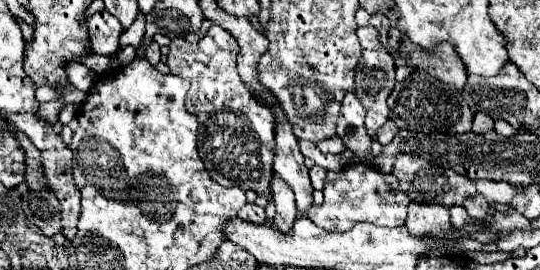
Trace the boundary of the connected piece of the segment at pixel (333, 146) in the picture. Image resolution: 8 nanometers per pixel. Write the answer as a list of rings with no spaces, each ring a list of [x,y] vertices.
[[[332,137],[332,139],[326,139],[326,141],[322,141],[322,143],[318,143],[318,147],[320,147],[322,151],[336,153],[336,155],[340,155],[342,151],[346,151],[346,149],[348,149],[348,147],[344,145],[344,141],[342,141],[342,139],[338,139],[338,137]]]

